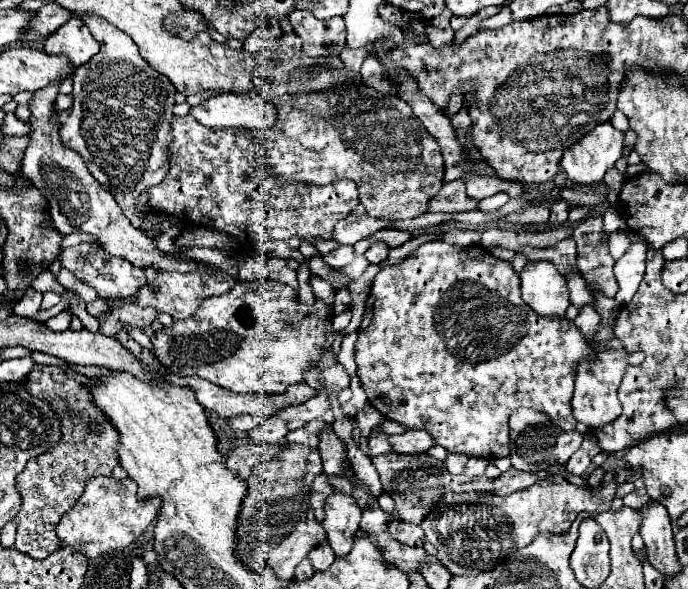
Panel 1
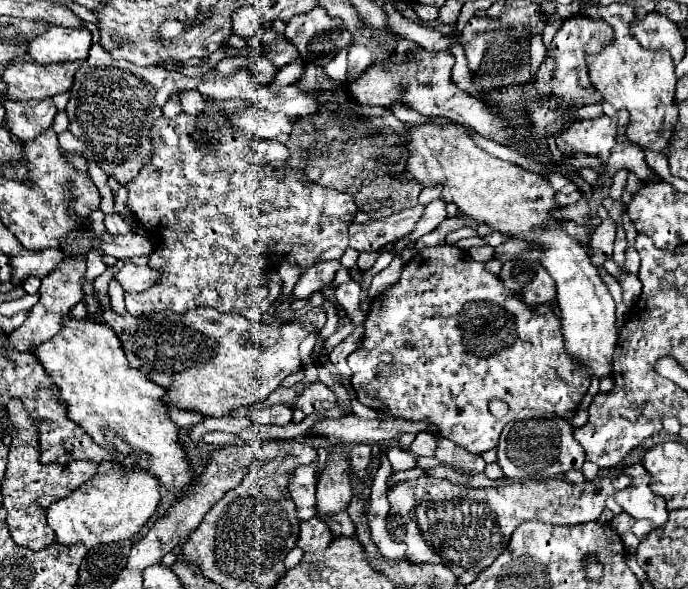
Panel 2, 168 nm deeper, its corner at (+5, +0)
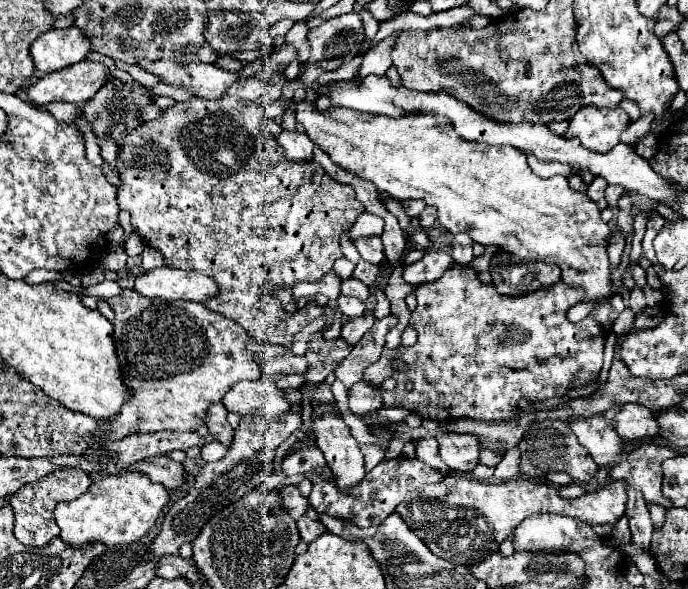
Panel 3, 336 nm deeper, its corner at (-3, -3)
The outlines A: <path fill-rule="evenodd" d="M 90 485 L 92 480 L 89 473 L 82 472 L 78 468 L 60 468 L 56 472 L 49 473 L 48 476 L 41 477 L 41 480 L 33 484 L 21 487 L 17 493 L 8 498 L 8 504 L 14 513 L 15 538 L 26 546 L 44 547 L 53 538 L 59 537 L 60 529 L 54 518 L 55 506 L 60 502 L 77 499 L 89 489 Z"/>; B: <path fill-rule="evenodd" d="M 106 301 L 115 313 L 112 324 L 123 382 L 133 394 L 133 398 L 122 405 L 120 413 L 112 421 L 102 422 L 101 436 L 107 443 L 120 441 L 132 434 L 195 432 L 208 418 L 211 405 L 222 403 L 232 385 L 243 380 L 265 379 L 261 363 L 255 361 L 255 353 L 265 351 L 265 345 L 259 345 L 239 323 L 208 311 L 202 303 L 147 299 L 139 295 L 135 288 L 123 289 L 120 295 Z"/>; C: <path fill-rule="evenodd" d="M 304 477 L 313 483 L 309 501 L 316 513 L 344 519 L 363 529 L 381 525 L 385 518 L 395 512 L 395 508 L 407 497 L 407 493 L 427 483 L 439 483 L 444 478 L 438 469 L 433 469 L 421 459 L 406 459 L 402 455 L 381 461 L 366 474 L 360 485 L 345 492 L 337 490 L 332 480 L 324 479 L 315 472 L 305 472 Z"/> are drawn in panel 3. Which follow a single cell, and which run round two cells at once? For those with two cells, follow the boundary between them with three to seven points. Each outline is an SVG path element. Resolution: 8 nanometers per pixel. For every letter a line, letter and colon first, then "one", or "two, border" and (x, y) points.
A: one
B: one
C: one

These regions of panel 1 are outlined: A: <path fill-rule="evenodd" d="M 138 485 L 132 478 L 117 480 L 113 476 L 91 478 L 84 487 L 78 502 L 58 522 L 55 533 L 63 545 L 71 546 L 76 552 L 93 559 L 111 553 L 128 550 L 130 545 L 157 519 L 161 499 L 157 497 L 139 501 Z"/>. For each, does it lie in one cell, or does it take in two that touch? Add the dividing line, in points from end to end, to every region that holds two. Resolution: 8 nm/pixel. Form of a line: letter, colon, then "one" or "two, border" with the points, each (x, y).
A: one

